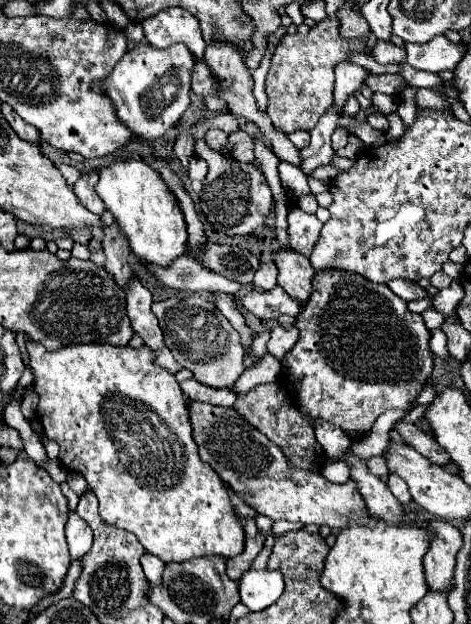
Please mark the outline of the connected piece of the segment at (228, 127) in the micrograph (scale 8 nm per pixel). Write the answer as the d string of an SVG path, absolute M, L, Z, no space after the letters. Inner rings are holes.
M215 114L211 118L201 118L193 130L191 136L195 138L195 154L203 158L209 164L209 172L203 182L201 192L201 212L205 220L217 230L227 236L245 236L253 234L257 228L265 226L265 216L269 214L273 206L273 194L267 186L267 180L263 172L255 164L237 162L233 158L227 158L215 150L211 150L205 142L205 133L210 129L219 128L228 135L238 128L237 119L229 114Z

